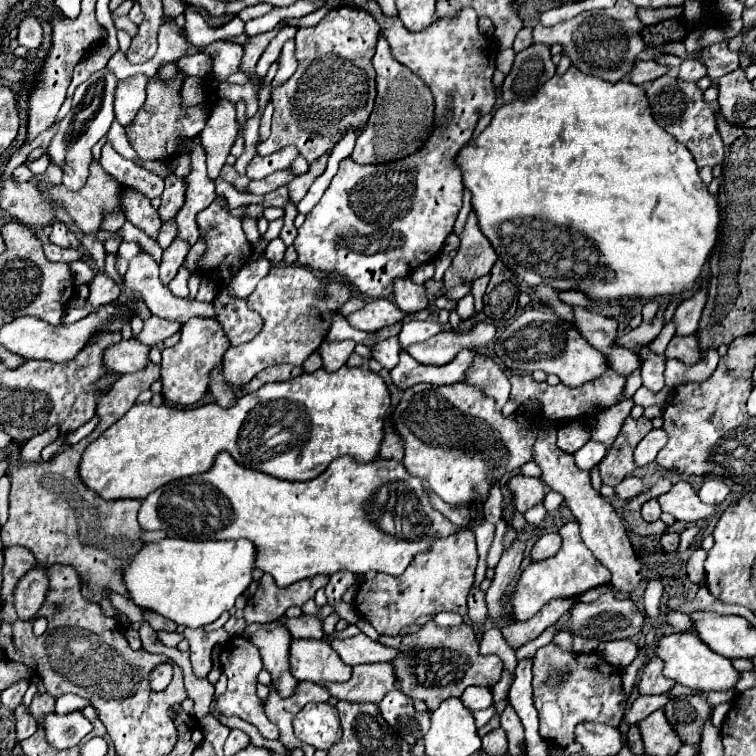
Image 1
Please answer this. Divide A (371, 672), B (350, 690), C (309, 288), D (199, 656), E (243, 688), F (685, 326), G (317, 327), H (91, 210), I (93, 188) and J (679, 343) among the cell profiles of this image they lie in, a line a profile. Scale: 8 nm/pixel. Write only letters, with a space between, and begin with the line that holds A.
A B
C G
D
E
F
H I
J

